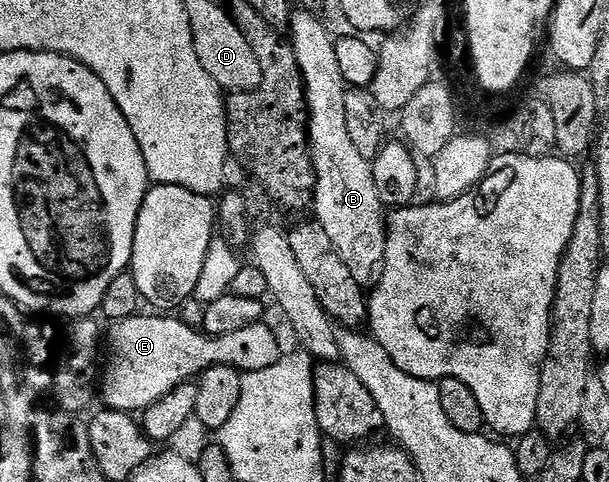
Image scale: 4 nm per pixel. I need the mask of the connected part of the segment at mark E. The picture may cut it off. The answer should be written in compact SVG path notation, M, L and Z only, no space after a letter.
M137 314L125 320L115 321L111 325L112 333L106 336L106 359L102 364L102 396L109 409L114 412L139 413L149 408L158 398L170 394L174 386L187 384L193 378L199 377L210 366L218 364L237 368L241 374L266 370L266 366L274 366L282 355L280 340L268 322L251 324L242 330L233 330L230 334L210 336L203 330L191 328L180 320L171 320L168 316L144 316Z

